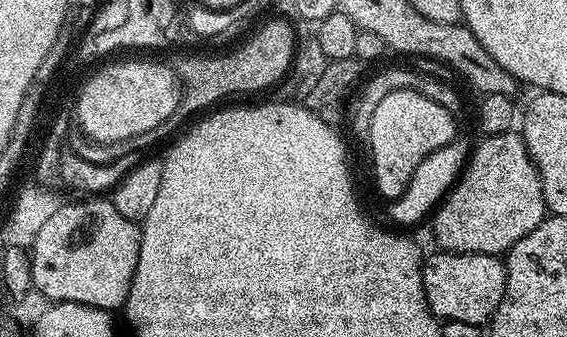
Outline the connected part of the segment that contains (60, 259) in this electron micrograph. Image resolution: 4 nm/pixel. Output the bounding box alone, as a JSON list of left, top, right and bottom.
[28,199,141,311]

